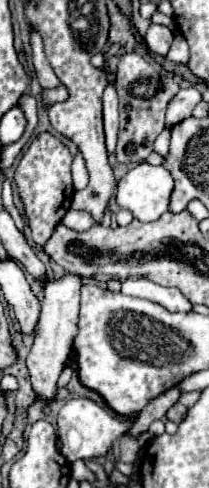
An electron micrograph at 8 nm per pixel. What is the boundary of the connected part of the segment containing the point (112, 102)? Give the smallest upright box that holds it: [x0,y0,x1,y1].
[102,85,118,155]

